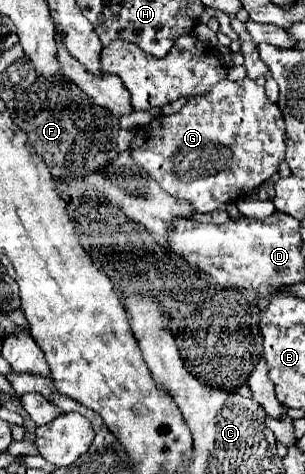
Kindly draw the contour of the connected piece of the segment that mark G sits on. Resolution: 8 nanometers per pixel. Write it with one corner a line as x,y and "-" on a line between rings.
223,79
211,93
189,99
179,113
137,129
129,153
169,195
189,201
197,213
211,213
271,179
285,159
285,121
253,79

